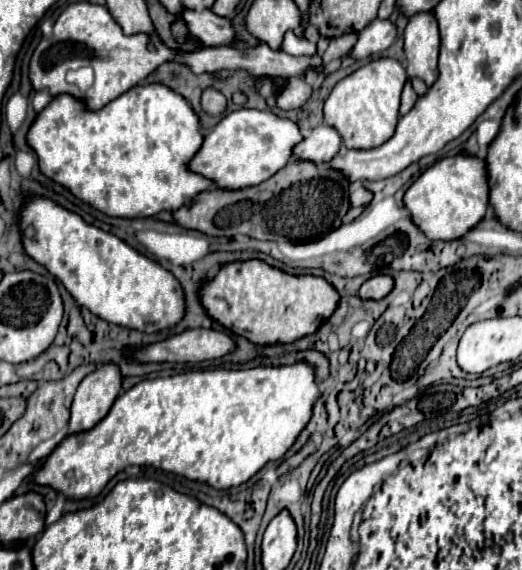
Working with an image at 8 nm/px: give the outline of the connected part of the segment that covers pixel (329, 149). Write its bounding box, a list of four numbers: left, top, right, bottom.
[292,124,342,164]

